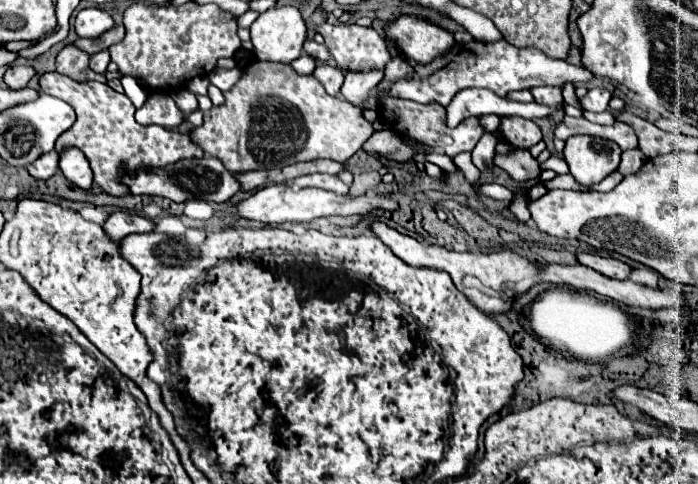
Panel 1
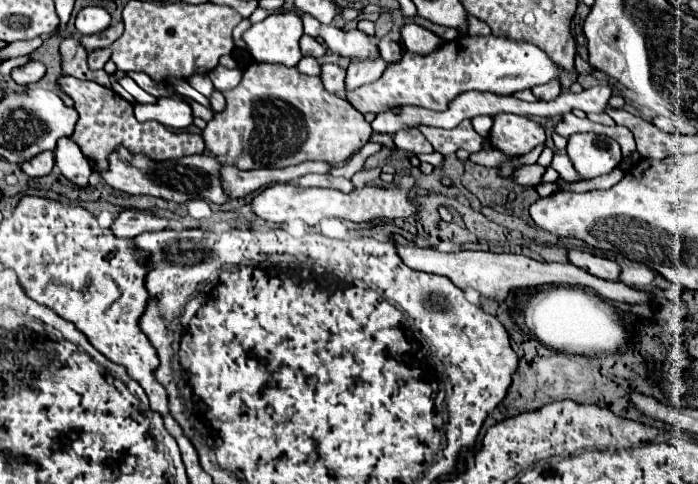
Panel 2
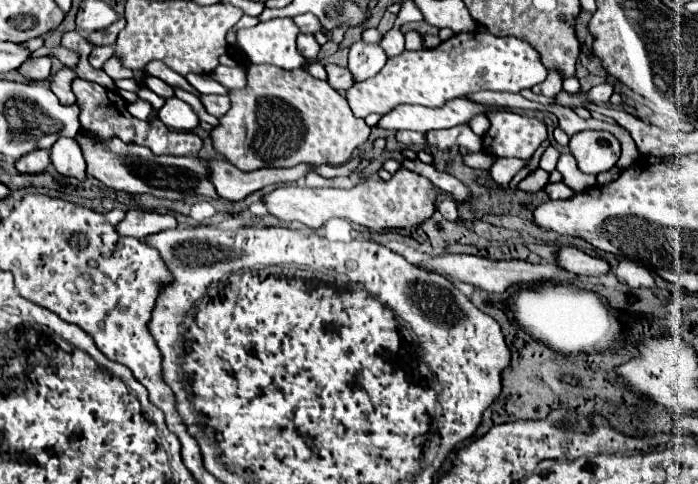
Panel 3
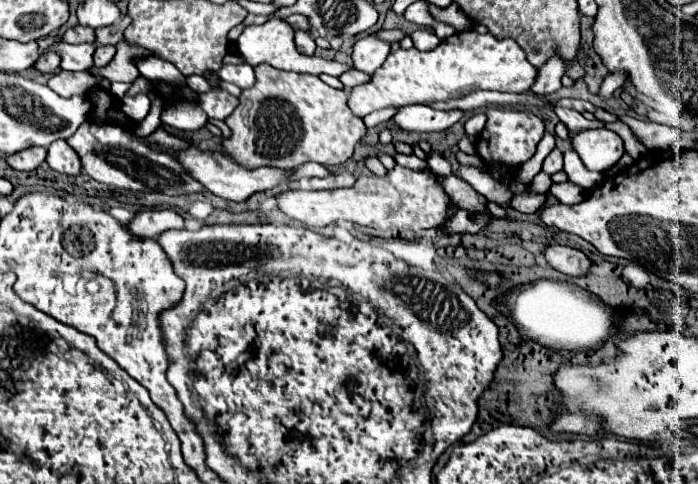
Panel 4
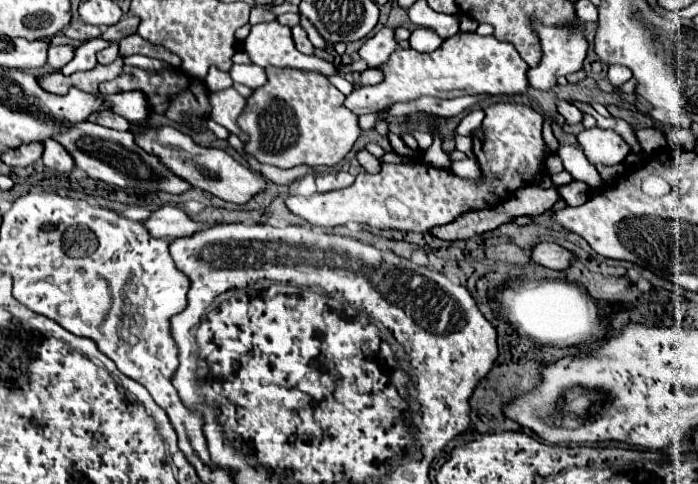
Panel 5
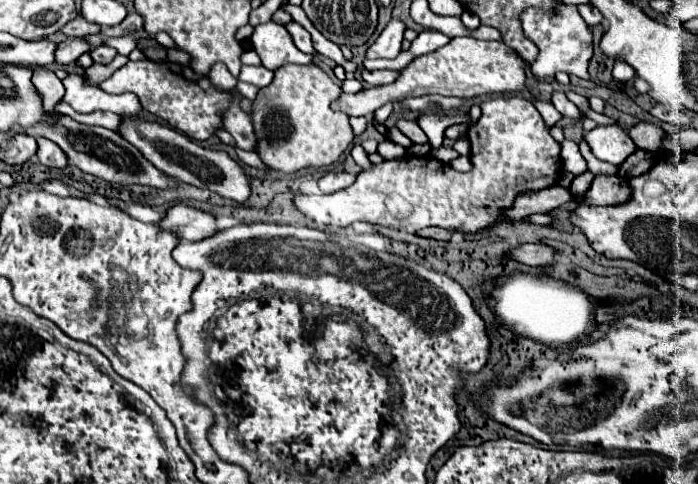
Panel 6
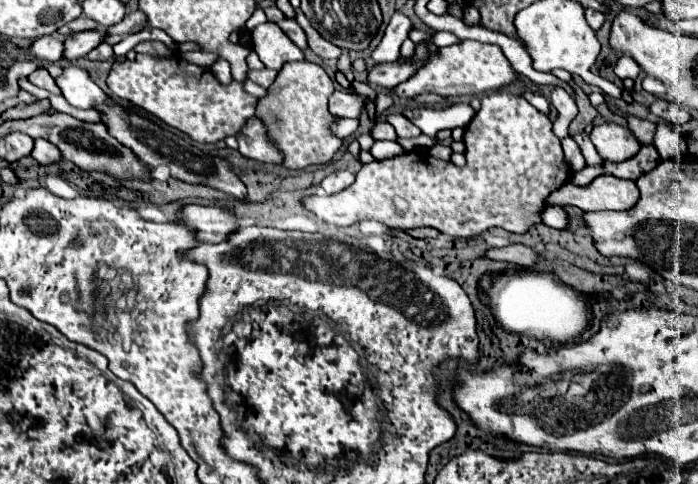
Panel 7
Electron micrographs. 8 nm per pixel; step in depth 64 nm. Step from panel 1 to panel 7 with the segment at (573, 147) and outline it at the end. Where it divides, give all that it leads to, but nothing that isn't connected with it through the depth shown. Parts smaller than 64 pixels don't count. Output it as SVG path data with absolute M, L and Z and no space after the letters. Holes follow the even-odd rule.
M614 122L594 126L590 140L596 146L598 154L610 162L624 162L636 156L636 152L640 150L640 142L636 140L636 136L626 126L618 126Z

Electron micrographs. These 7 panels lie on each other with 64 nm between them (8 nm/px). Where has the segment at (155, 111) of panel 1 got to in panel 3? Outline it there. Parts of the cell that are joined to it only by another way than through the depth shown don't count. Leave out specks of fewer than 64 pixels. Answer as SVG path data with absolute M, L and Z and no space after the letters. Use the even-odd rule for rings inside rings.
M138 98L138 100L132 102L132 104L128 104L126 108L128 108L128 112L130 112L132 116L136 116L138 120L146 120L146 118L152 114L152 106L150 106L146 100L142 100L142 98ZM168 98L166 104L162 106L162 110L158 112L158 118L172 130L184 130L190 132L200 124L198 114L192 110L190 104L174 98Z

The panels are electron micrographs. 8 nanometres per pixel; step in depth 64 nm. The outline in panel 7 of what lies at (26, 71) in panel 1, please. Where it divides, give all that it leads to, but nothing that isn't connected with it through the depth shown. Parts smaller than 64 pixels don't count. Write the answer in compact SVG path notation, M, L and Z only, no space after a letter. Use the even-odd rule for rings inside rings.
M84 30L84 32L76 32L72 36L68 36L68 40L64 42L66 50L64 50L64 58L68 60L76 60L80 56L86 56L88 50L96 48L98 44L104 42L106 38L106 30Z

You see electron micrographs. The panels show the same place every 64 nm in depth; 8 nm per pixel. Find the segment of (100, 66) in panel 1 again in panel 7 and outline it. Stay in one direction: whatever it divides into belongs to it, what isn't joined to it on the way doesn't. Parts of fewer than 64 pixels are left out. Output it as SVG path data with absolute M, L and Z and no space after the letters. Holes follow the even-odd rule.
M100 44L100 46L96 46L94 50L90 50L88 52L88 58L90 60L108 60L108 58L112 58L114 56L114 52L112 52L112 46L110 44Z

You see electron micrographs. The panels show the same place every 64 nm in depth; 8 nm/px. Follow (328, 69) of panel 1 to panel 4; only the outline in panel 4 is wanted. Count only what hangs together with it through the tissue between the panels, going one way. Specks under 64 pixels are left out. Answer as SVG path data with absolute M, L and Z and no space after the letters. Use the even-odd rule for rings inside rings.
M350 70L350 72L342 74L340 80L344 82L346 90L350 90L350 88L354 88L354 86L358 86L358 84L366 84L366 82L370 82L372 76L366 74L366 72L360 72L360 70Z

